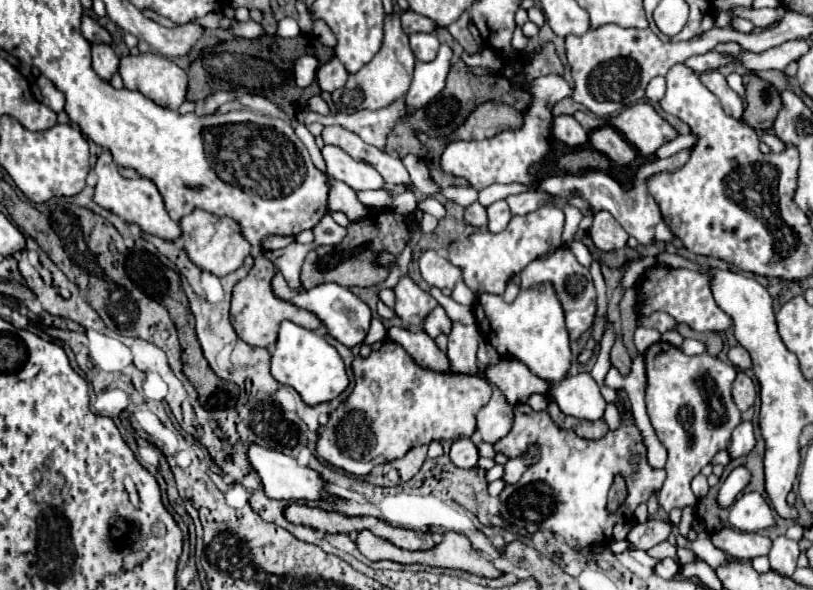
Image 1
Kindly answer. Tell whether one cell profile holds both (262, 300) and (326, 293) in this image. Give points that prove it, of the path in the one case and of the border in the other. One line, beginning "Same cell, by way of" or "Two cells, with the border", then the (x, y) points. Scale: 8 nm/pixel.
Two cells, with the border (274, 272), (272, 273), (270, 283), (272, 295), (275, 295), (276, 299), (284, 300), (297, 308), (302, 308), (304, 311), (312, 312), (322, 322)

